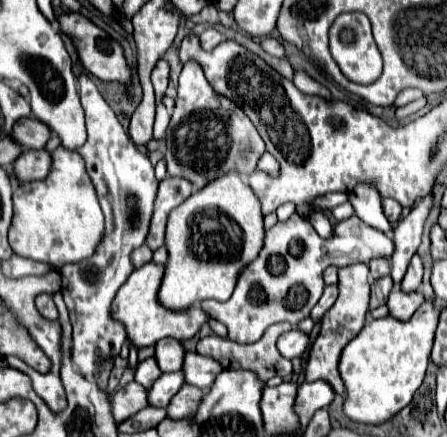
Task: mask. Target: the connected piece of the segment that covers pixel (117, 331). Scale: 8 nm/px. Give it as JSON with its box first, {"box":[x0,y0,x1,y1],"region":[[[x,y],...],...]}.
{"box":[60,73,158,379],"region":[[[84,73],[78,77],[78,93],[88,129],[88,141],[78,149],[78,153],[82,153],[86,169],[96,187],[98,201],[106,217],[106,233],[90,259],[64,265],[60,275],[64,303],[70,311],[72,323],[72,363],[80,375],[94,379],[100,363],[118,357],[120,347],[126,341],[124,325],[112,319],[110,305],[116,291],[134,271],[130,253],[146,241],[158,181],[148,157],[136,149],[116,113]]]}

